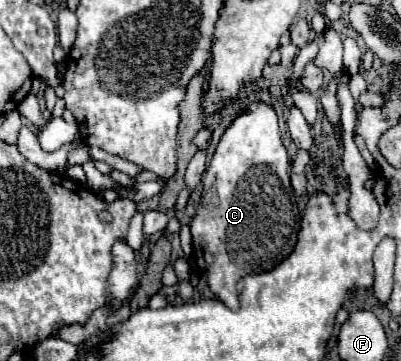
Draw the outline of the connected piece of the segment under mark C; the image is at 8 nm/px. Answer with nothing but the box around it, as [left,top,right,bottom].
[191,103,299,309]

